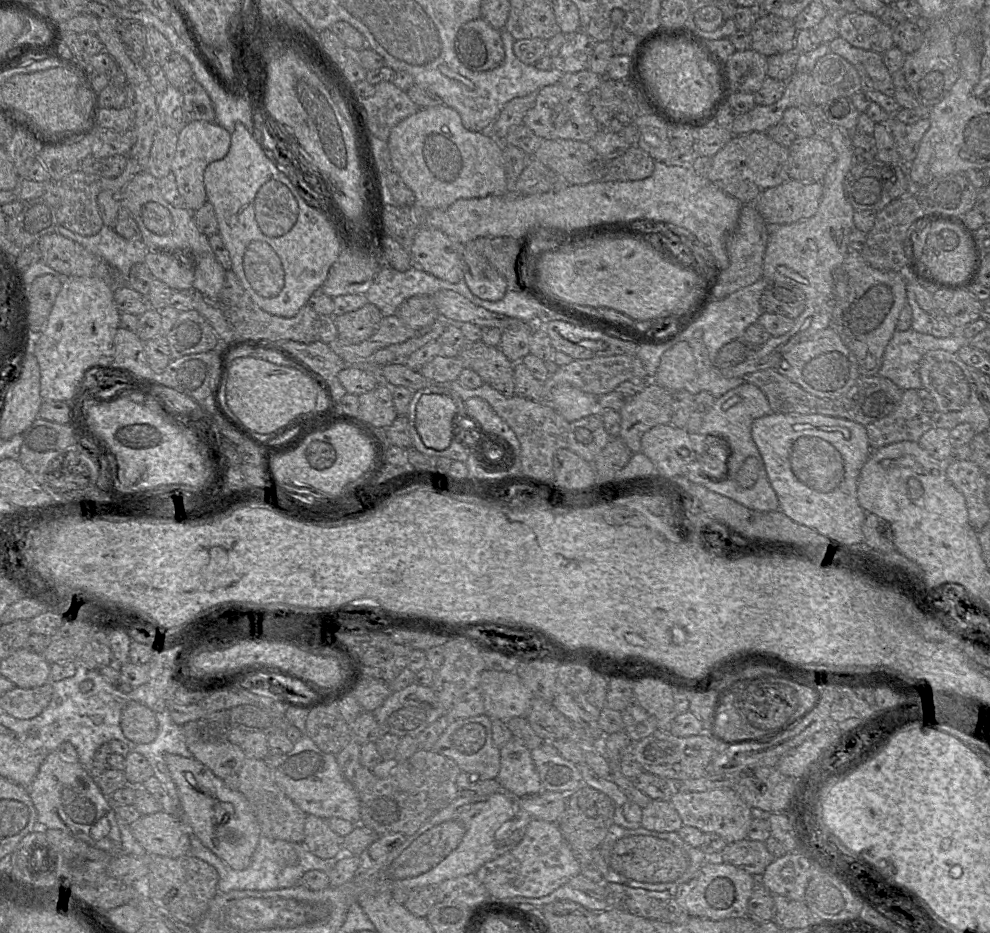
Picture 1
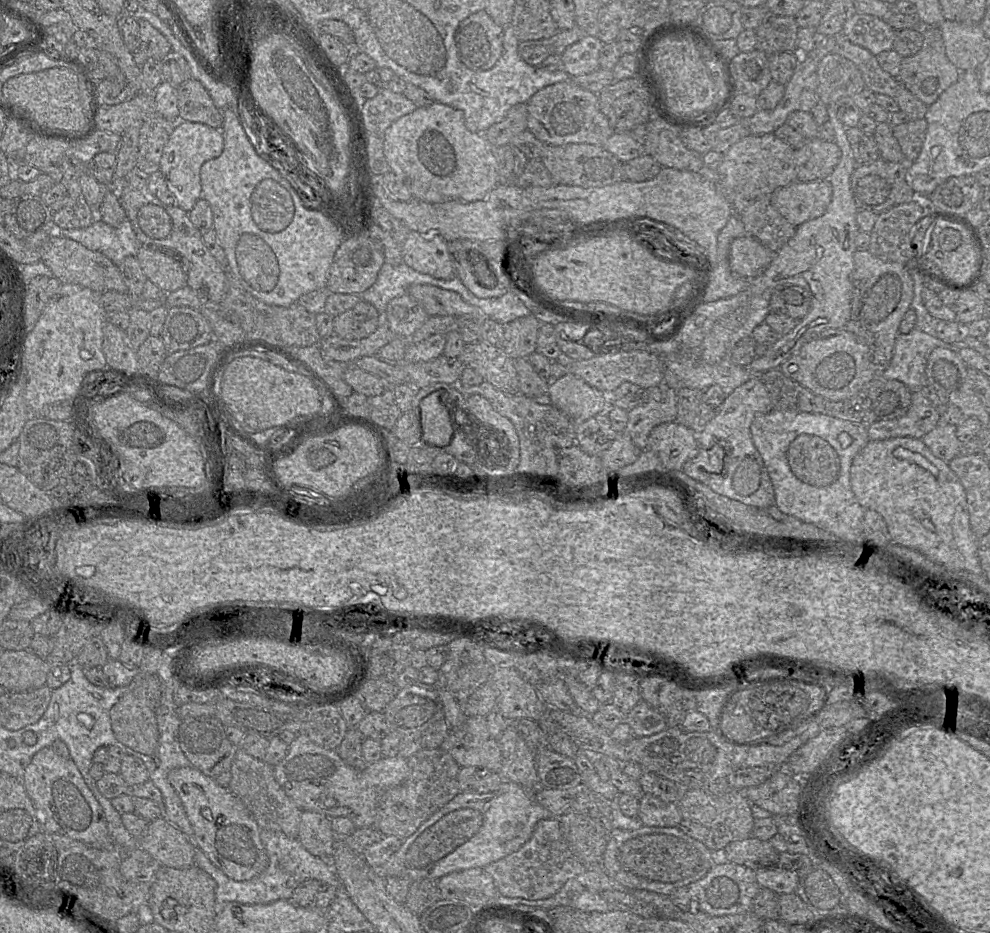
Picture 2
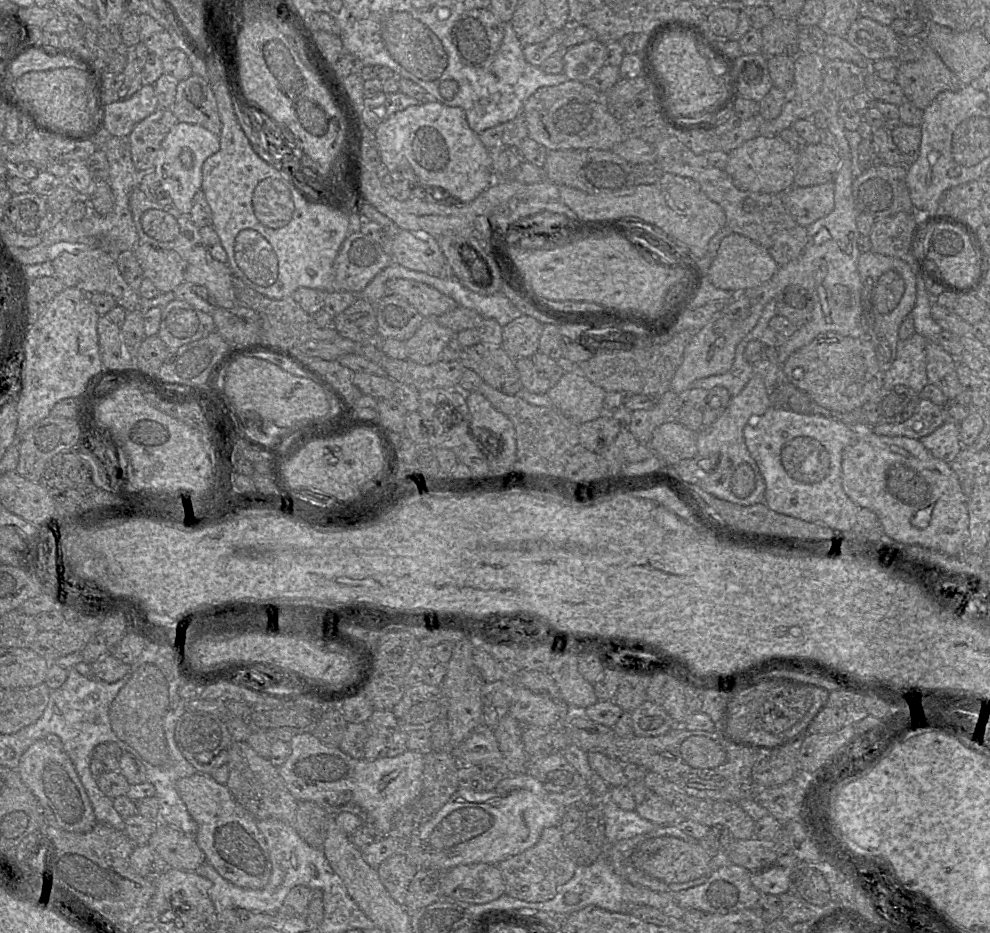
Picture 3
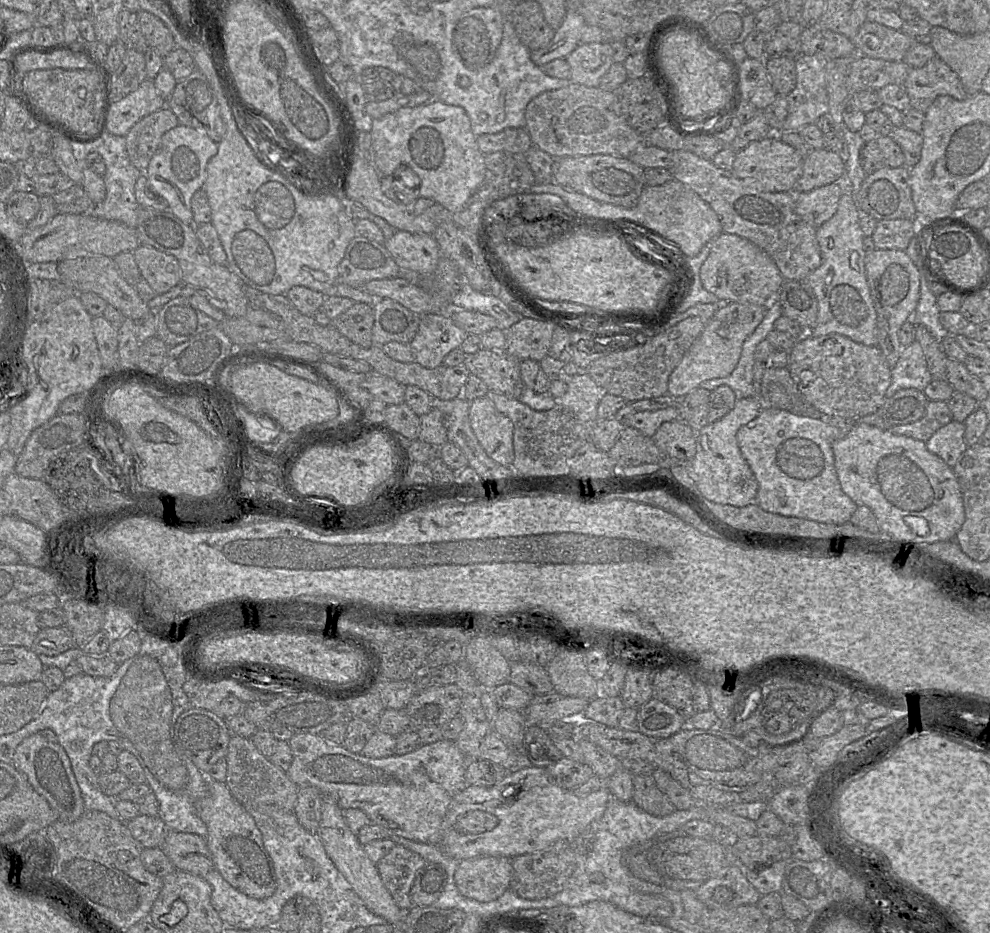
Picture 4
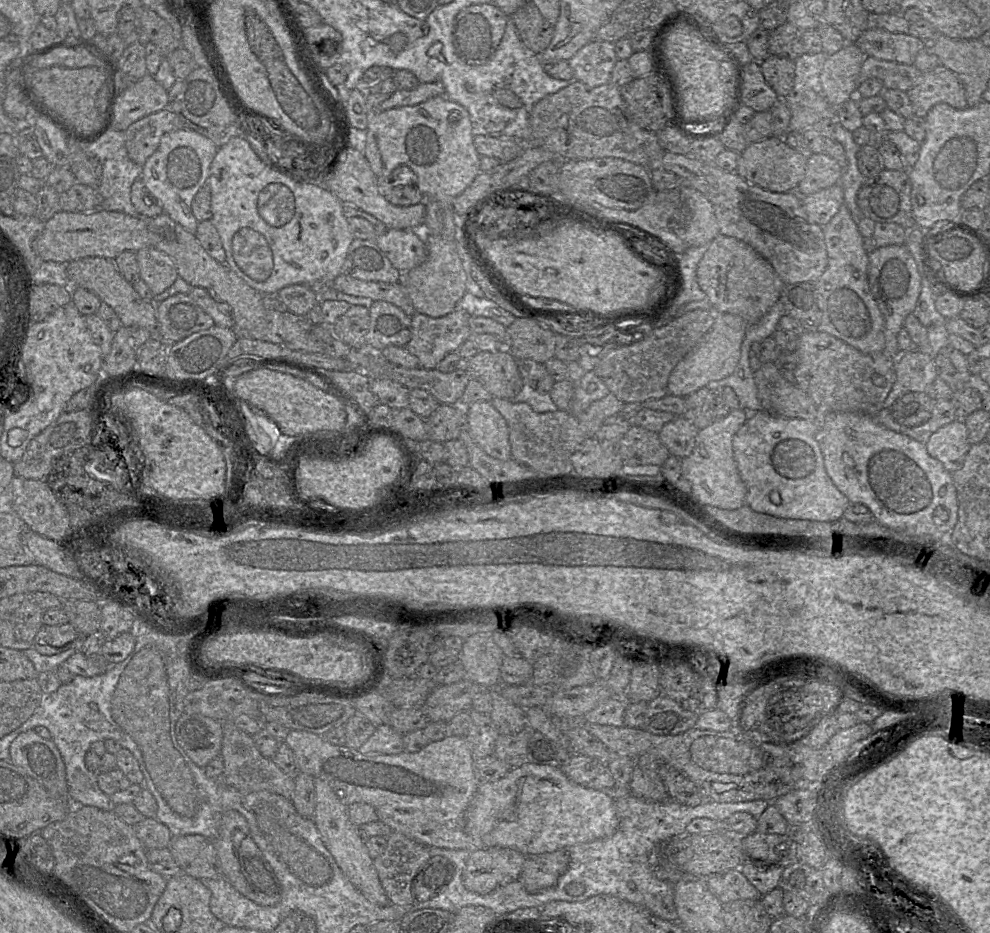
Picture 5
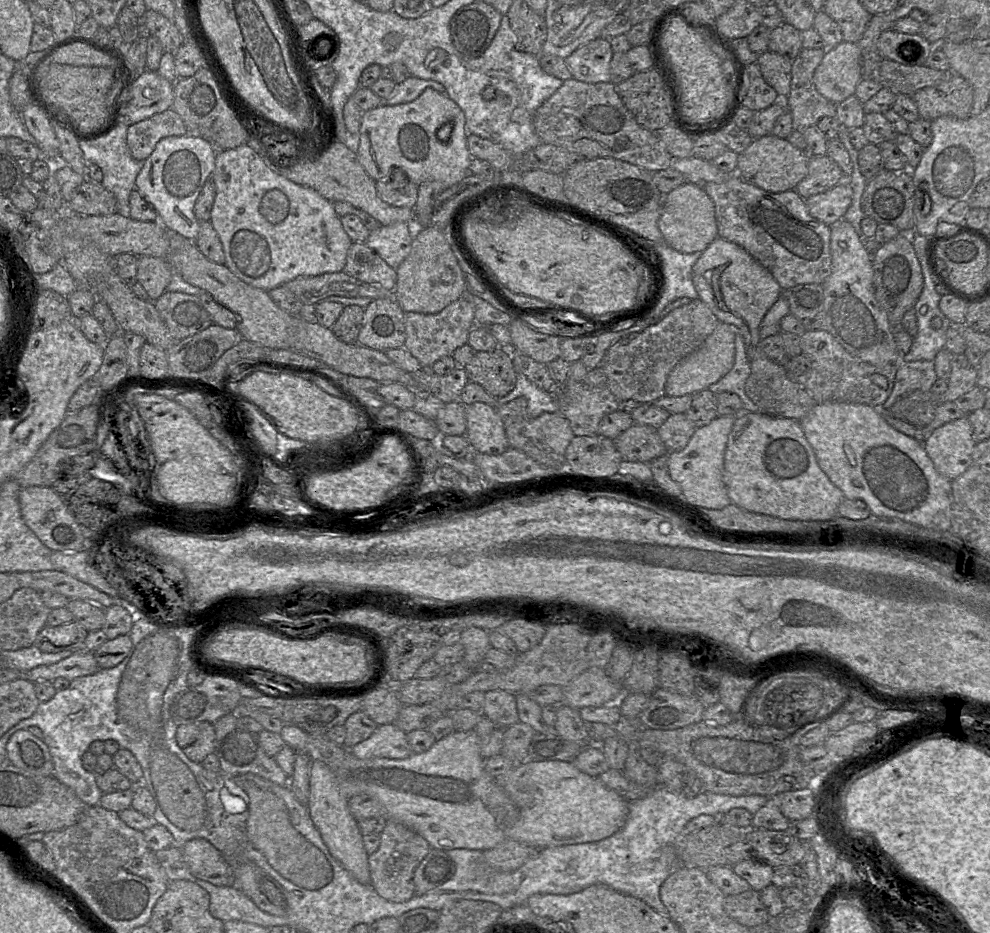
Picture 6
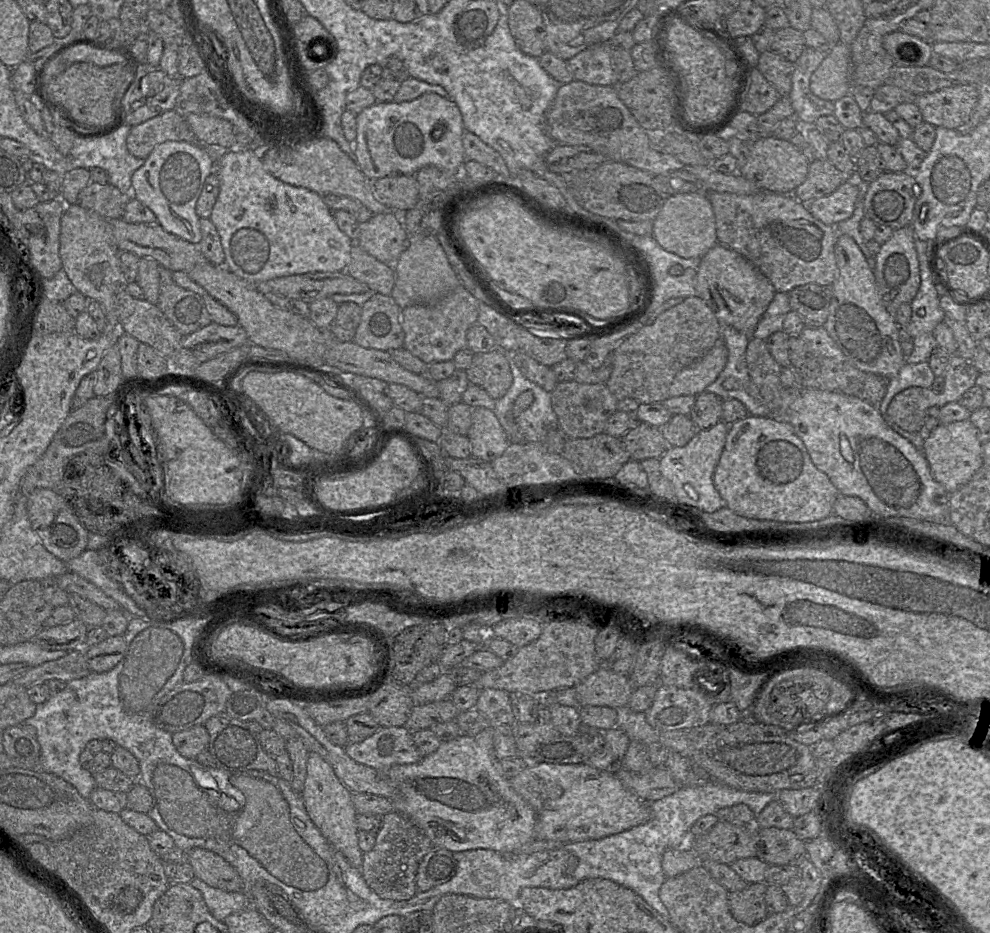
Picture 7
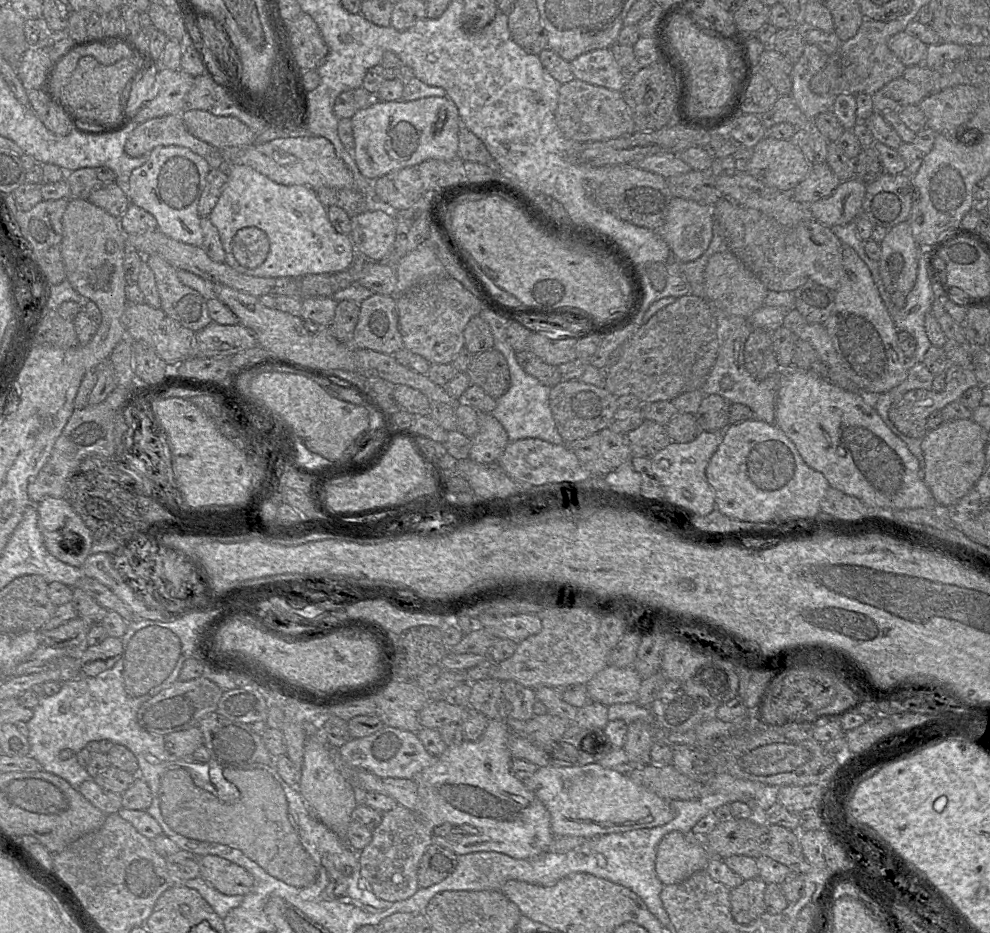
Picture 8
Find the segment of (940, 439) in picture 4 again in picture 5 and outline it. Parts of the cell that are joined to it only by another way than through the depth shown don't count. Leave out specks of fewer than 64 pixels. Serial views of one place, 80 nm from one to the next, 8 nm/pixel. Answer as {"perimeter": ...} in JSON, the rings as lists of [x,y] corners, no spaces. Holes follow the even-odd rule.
{"perimeter":[[[956,418],[937,429],[926,441],[925,447],[929,455],[940,461],[948,472],[958,470],[970,448],[964,420]]]}

